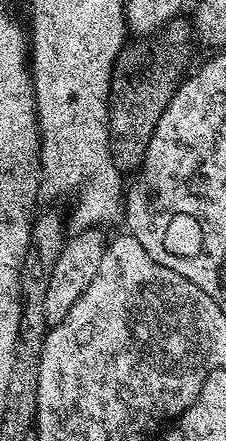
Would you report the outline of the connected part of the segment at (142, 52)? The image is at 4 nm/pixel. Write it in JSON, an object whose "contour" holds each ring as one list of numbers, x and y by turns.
{"contour":[[173,16,152,38,127,39,118,51,114,72,110,76,108,134,112,162,123,174,137,173,142,167,156,122,160,122,160,114,164,114,168,102,172,102,178,85,184,79,184,72,173,68,173,64,174,59,185,50,190,36,192,40,194,28,189,17,185,16]]}

